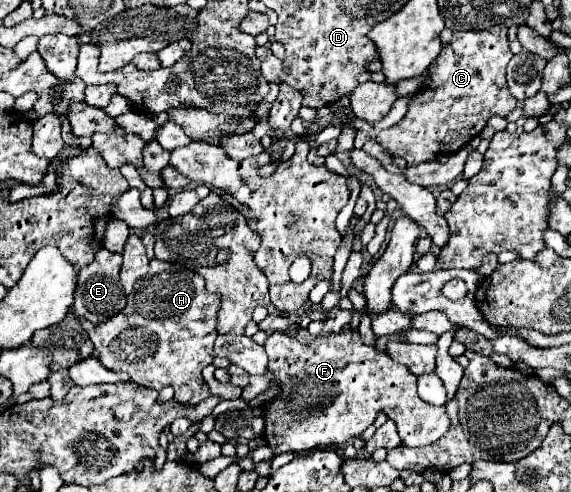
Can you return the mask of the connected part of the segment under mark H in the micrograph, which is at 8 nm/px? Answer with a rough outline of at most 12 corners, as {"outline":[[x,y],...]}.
{"outline":[[151,259],[85,329],[103,367],[191,407],[209,397],[221,295]]}

